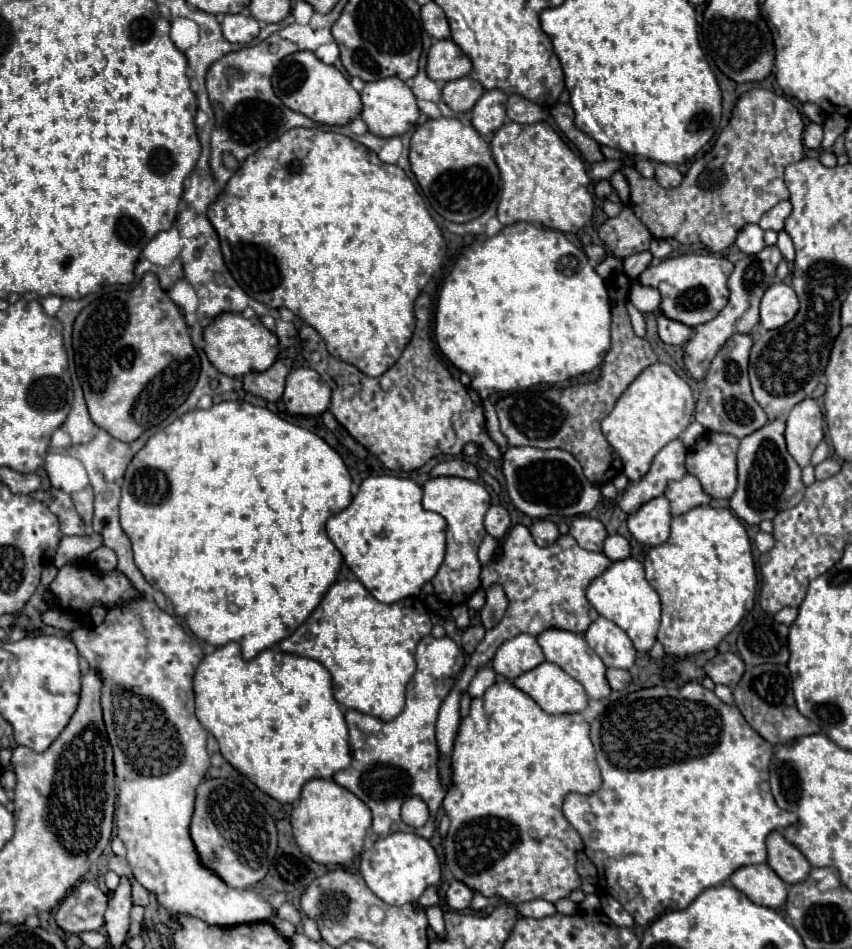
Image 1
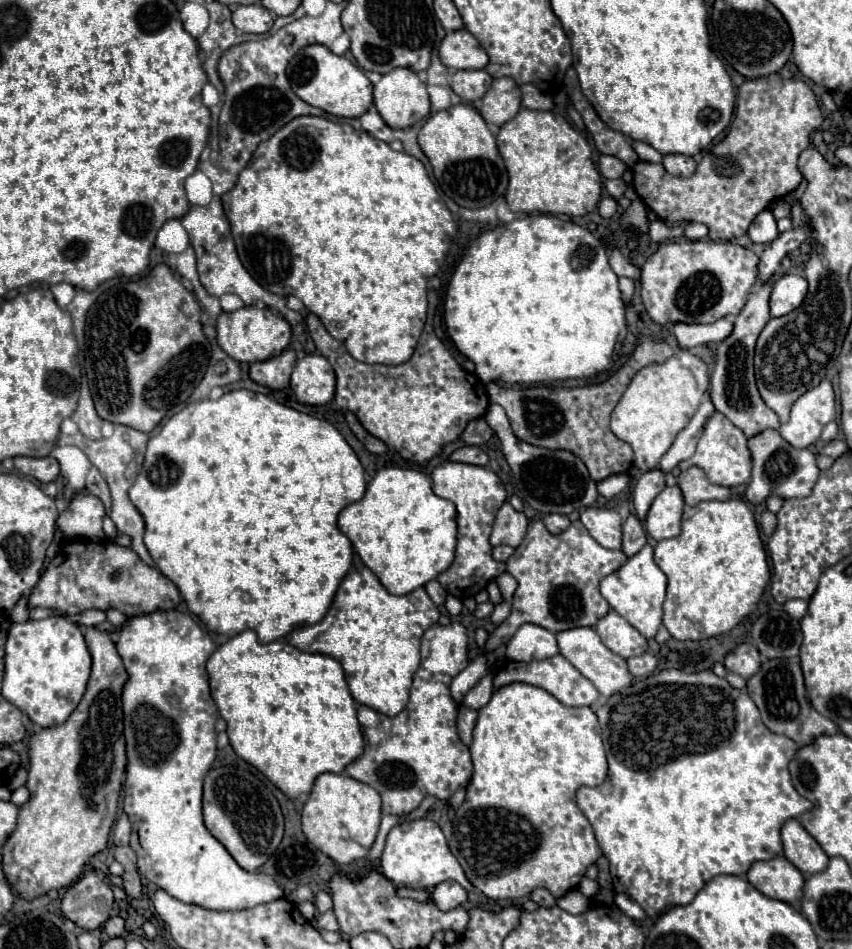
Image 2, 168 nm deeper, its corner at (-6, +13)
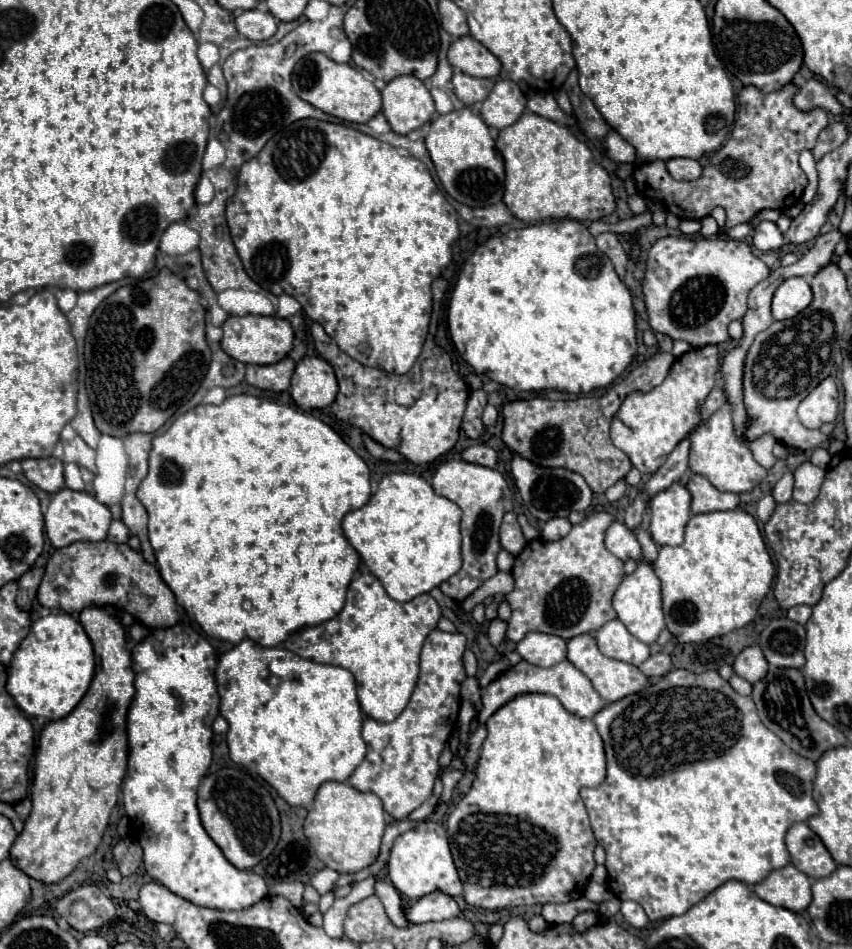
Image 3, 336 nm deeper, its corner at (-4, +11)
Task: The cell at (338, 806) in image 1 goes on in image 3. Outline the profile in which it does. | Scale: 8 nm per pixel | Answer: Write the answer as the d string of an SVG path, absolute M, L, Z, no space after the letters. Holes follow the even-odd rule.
M325 781L313 801L303 823L305 837L317 857L337 873L357 873L377 859L381 837L385 831L383 803L375 793L361 793L339 781Z

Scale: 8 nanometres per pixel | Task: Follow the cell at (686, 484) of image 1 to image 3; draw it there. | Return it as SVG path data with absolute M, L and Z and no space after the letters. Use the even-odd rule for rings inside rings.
M693 475L687 481L687 491L691 493L691 511L693 513L709 513L721 509L735 509L739 505L737 493L721 493L717 491L703 475Z

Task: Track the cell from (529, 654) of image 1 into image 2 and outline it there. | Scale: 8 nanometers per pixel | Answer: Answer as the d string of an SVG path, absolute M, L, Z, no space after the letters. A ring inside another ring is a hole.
M521 625L507 643L507 657L513 661L543 661L559 653L557 639L539 625Z

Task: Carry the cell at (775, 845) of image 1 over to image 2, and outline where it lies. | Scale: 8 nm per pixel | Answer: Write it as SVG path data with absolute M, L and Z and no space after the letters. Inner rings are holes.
M789 819L781 829L785 857L805 875L819 873L827 867L829 857L821 845L805 831L797 819Z

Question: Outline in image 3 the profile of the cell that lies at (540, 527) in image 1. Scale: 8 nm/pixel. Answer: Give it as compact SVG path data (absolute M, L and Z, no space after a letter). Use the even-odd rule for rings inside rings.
M555 517L555 519L549 519L549 521L543 525L541 537L543 537L545 541L557 541L557 539L565 537L565 535L569 533L569 529L571 529L571 523L569 523L567 519Z

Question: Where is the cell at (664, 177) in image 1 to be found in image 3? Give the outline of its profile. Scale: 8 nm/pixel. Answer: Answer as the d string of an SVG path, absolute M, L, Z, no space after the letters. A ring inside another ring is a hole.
M669 159L667 171L673 179L679 181L693 181L701 175L701 165L695 159Z

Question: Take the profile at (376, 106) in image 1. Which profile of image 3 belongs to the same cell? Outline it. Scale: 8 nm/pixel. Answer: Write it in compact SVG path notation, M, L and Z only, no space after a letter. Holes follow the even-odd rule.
M399 75L381 91L383 115L391 129L407 135L435 117L435 105L429 89L413 75Z

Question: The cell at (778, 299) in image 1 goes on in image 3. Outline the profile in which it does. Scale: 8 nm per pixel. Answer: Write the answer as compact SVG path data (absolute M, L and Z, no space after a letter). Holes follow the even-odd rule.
M803 277L785 279L773 295L773 317L791 319L811 303L811 287Z

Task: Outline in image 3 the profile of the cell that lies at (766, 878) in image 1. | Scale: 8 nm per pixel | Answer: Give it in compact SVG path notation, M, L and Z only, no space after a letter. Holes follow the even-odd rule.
M791 863L771 871L753 891L767 903L789 911L803 911L811 903L811 879Z

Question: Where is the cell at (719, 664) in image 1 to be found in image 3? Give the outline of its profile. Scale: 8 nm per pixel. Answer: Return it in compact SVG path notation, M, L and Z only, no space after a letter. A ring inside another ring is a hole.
M747 647L735 657L733 671L745 681L757 683L767 673L767 659L759 647Z

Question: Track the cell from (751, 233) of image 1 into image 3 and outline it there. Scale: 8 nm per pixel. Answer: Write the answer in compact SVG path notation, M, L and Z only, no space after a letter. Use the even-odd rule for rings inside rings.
M761 221L753 231L753 245L759 251L775 251L783 245L783 235L771 221Z

